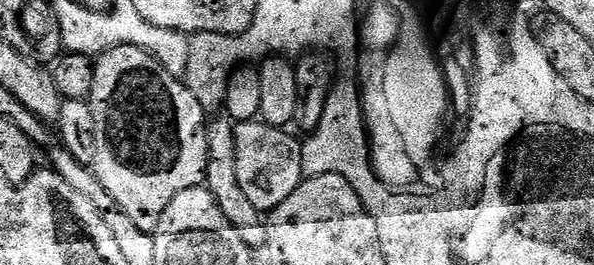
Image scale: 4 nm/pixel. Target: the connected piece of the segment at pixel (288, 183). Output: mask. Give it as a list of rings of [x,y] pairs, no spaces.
[[[263,120],[241,122],[235,127],[238,184],[242,184],[250,204],[254,204],[254,208],[262,212],[270,212],[278,204],[282,204],[282,200],[286,200],[290,192],[300,187],[305,177],[301,143],[295,142],[288,133],[287,129],[268,126]]]

